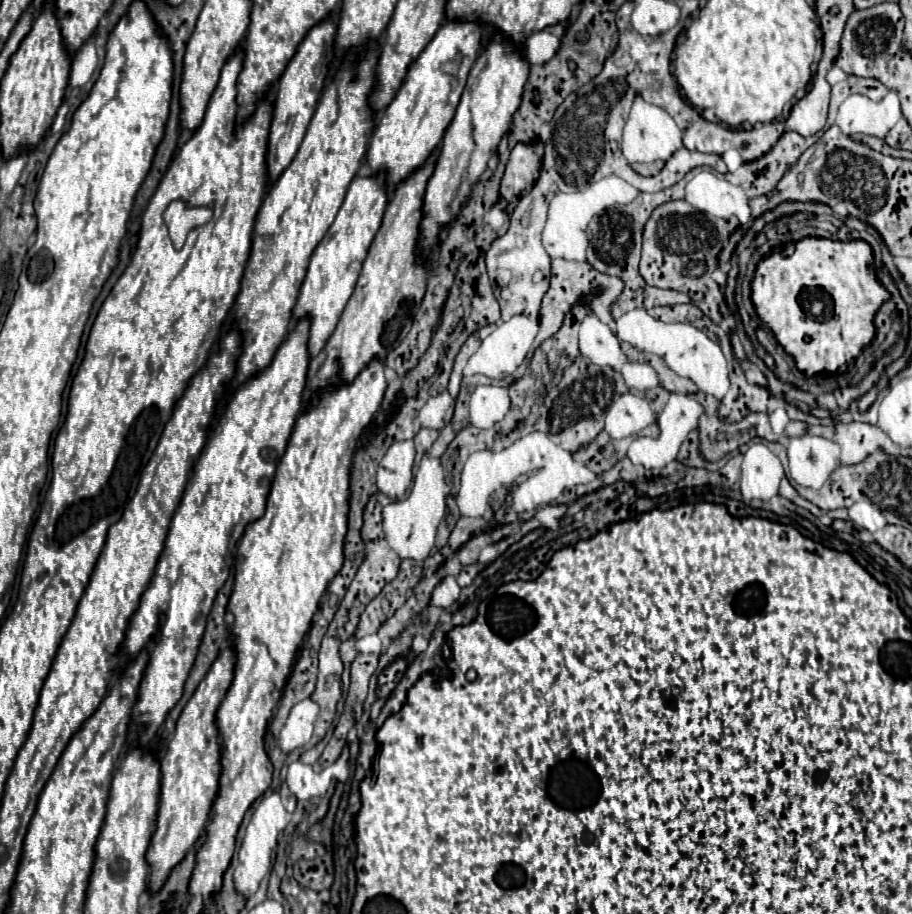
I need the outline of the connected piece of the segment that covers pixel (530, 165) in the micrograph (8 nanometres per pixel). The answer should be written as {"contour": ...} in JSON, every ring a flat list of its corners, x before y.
{"contour":[[518,142,508,158,506,172,500,184,500,196,504,200,512,200,520,194,526,194,528,188,540,174,540,158,534,152,532,144]]}

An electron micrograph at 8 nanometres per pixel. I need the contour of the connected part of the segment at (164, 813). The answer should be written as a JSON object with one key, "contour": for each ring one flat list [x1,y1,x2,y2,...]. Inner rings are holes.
{"contour":[[226,646,218,652,214,664,210,666,204,680,198,684,196,692,184,706,174,736,168,740,164,758,162,758,162,790,160,790,160,808,156,820,156,832,150,842,150,850,146,854,152,872,150,872,150,888,156,892,168,878,170,870,186,856,186,852,194,846,200,834,206,828,210,808,218,794,220,780,220,756,222,756,222,738,216,726,216,710,226,696,226,690,234,678,236,652,232,646]]}

